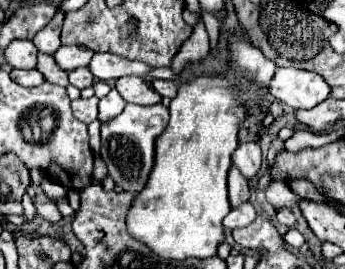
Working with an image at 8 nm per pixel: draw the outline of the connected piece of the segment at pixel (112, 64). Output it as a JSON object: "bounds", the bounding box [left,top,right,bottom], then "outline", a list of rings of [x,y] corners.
{"bounds":[89,53,177,81],"outline":[[[95,53],[89,63],[89,69],[101,81],[119,79],[123,75],[141,75],[141,77],[149,77],[149,79],[153,77],[153,79],[171,79],[171,81],[177,79],[177,75],[169,69],[149,69],[141,61],[129,61],[125,57],[113,55],[113,53]]]}

